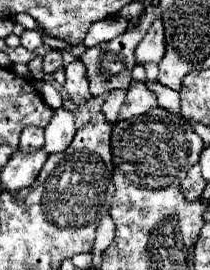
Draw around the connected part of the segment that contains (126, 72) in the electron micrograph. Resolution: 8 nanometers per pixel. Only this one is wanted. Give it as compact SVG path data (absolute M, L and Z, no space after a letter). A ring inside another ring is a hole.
M141 17L141 23L135 27L129 27L123 35L101 43L97 47L87 49L81 55L81 63L87 67L87 79L89 79L89 91L93 95L103 95L109 93L113 89L127 89L131 85L131 69L135 67L135 47L139 45L139 41L143 39L143 35L147 33L147 29L151 27L151 23L157 17Z

